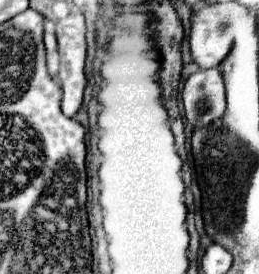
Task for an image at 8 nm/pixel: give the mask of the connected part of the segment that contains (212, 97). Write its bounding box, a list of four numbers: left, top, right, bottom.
[183,69,225,127]

